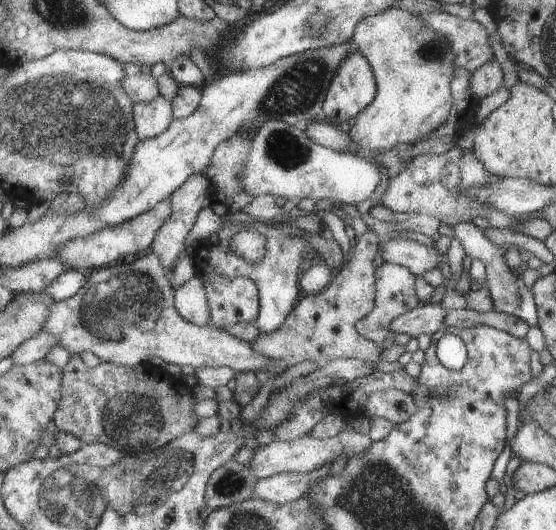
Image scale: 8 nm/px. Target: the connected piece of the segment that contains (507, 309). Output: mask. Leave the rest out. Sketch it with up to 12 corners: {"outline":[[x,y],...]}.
{"outline":[[468,220],[451,227],[467,260],[484,264],[492,310],[532,327],[532,292],[505,265],[505,249]]}

